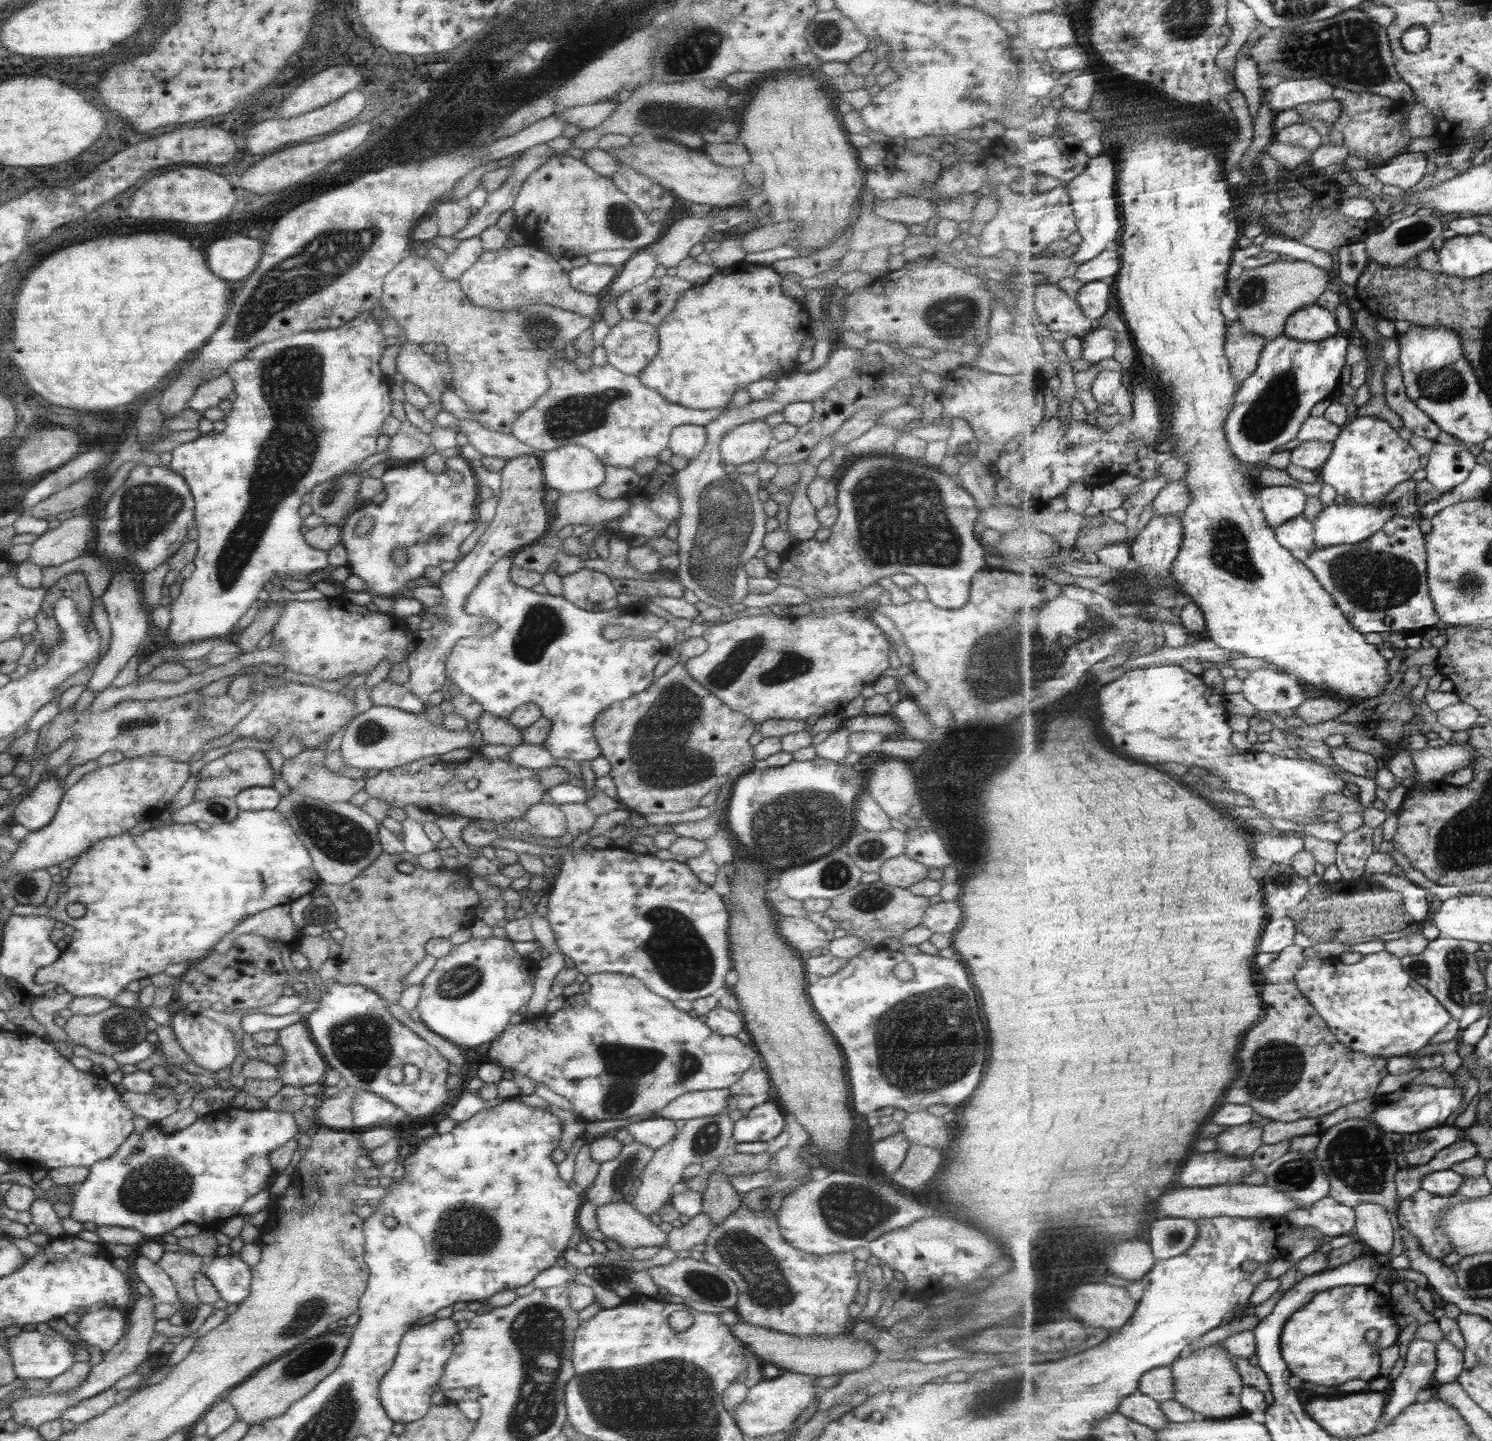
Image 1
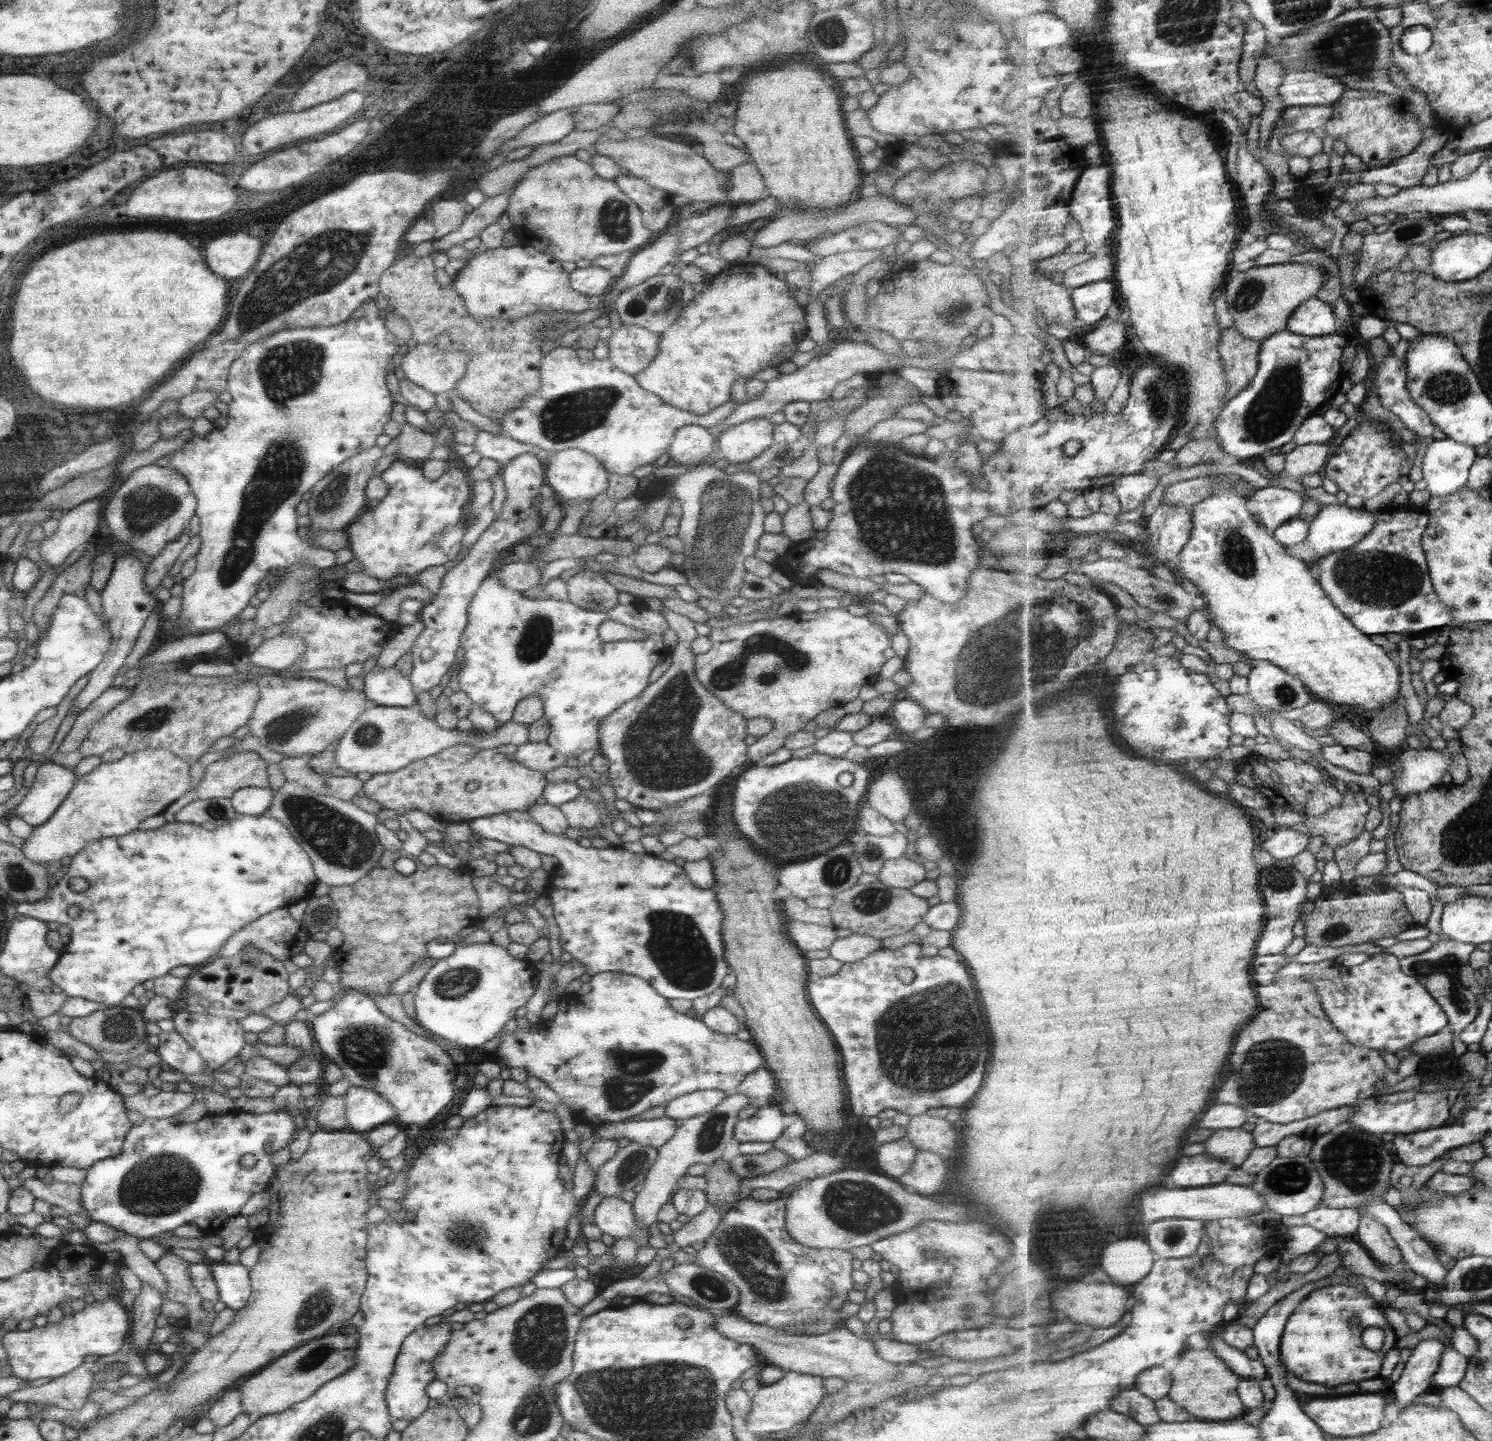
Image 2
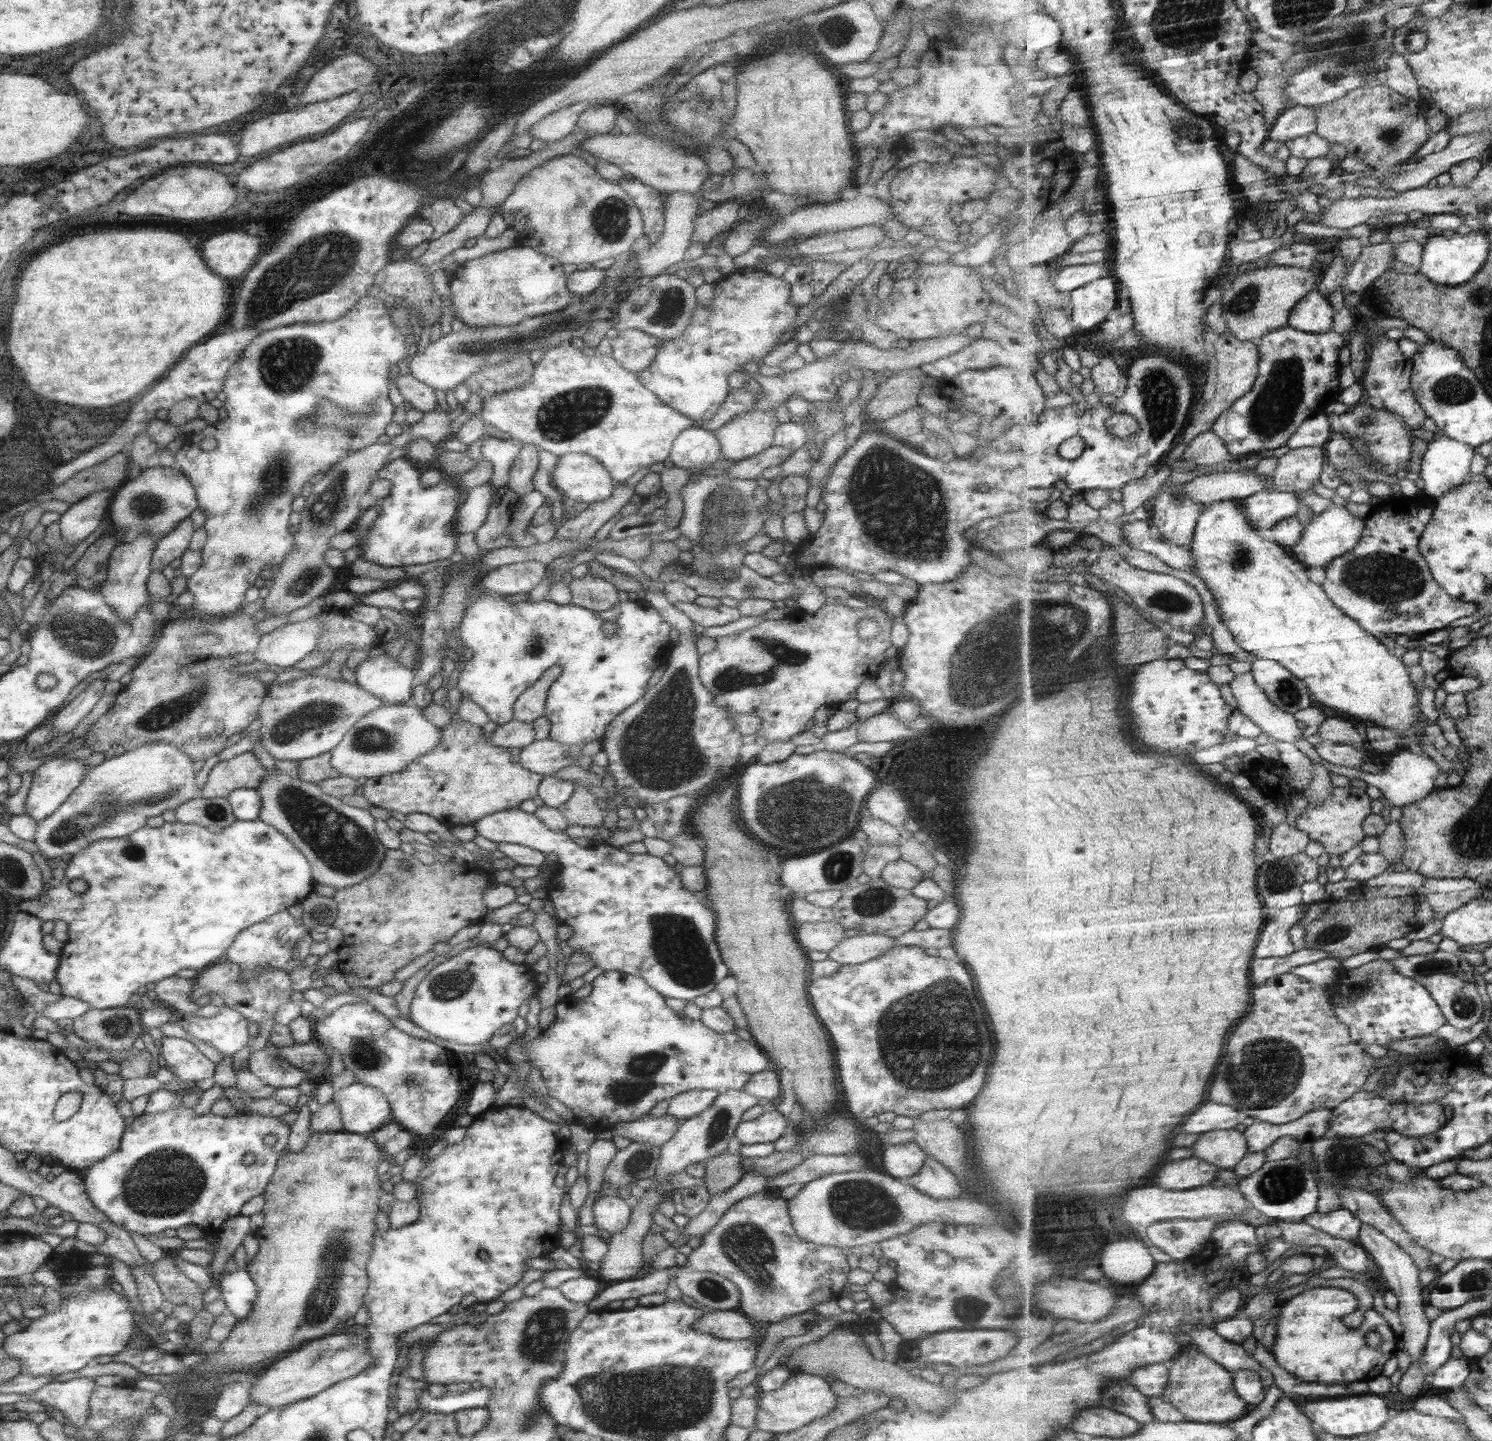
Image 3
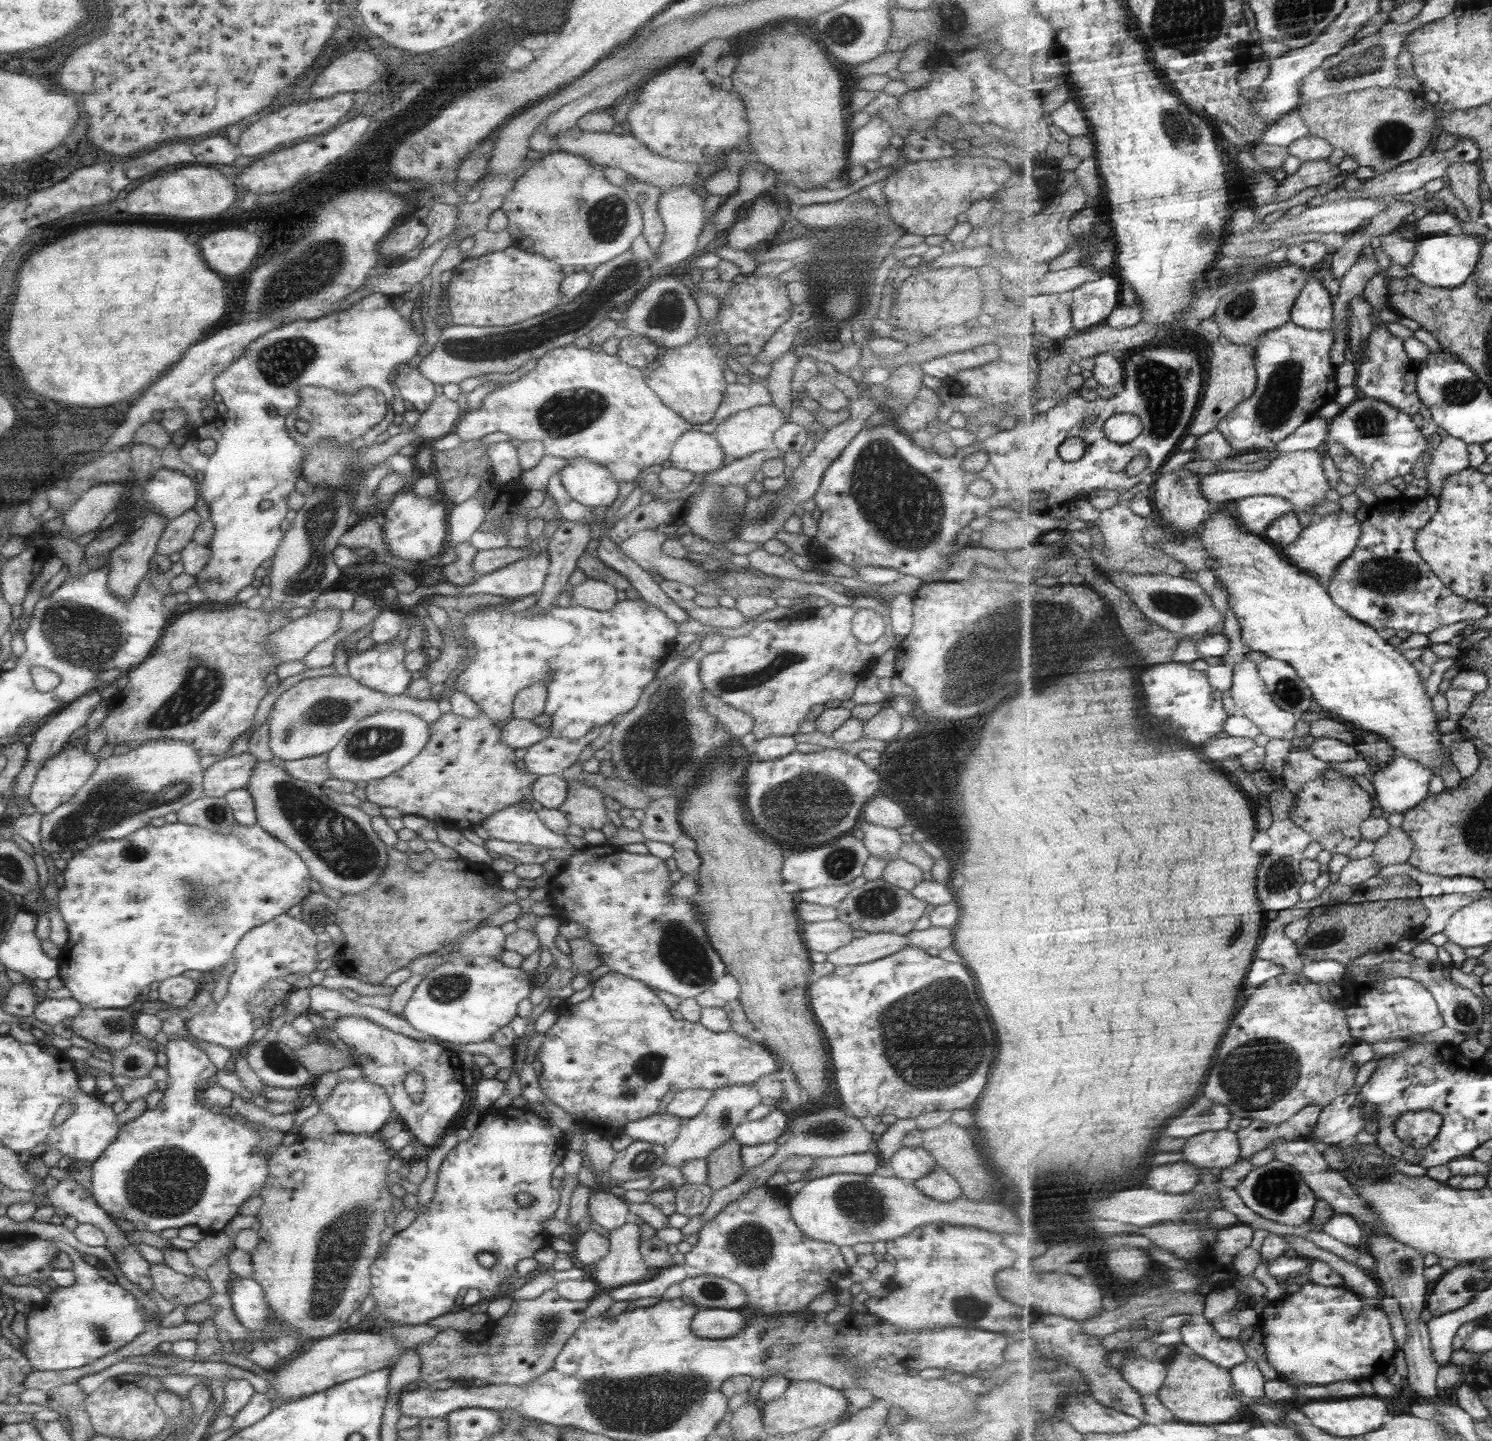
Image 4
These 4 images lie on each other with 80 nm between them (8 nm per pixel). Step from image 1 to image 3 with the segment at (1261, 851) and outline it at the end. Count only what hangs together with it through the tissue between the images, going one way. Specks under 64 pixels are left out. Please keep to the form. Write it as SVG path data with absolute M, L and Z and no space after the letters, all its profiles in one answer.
M1283 822L1273 828L1269 838L1269 849L1277 858L1293 858L1307 850L1307 844L1311 839L1309 834Z

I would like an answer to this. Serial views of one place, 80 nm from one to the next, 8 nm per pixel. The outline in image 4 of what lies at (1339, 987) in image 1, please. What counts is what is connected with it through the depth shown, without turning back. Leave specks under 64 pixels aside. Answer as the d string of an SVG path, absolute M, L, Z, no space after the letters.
M1411 977L1375 979L1363 987L1357 981L1343 980L1346 996L1341 1006L1346 1012L1352 1035L1368 1044L1387 1039L1405 1039L1413 1034L1427 1034L1444 1025L1437 1009L1434 993Z

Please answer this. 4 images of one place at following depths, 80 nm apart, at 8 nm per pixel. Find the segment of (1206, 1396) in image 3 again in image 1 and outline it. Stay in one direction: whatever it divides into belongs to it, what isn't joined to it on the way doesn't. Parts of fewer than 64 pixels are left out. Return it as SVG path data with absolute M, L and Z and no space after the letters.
M1218 1344L1198 1348L1190 1355L1182 1355L1172 1365L1175 1380L1175 1400L1194 1410L1200 1418L1230 1419L1245 1415L1241 1393L1246 1385L1234 1357Z

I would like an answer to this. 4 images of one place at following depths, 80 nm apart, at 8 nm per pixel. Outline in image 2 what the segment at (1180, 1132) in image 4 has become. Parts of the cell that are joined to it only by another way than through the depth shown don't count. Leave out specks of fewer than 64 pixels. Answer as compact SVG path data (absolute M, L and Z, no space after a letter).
M1215 1104L1211 1106L1194 1129L1231 1130L1247 1123L1248 1113L1241 1106L1233 1104Z

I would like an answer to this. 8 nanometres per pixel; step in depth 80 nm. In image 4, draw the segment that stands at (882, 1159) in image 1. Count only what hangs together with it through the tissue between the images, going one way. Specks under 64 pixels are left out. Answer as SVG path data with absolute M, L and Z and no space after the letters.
M901 1146L888 1158L887 1166L891 1168L893 1177L905 1182L915 1182L935 1168L931 1155L923 1148L909 1148Z

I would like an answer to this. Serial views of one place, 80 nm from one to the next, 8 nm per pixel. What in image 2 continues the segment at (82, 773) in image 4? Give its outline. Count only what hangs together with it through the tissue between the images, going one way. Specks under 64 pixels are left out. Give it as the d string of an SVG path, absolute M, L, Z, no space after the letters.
M52 762L39 764L31 787L11 810L11 816L16 816L29 826L43 824L75 783L73 771L74 768L69 770Z

